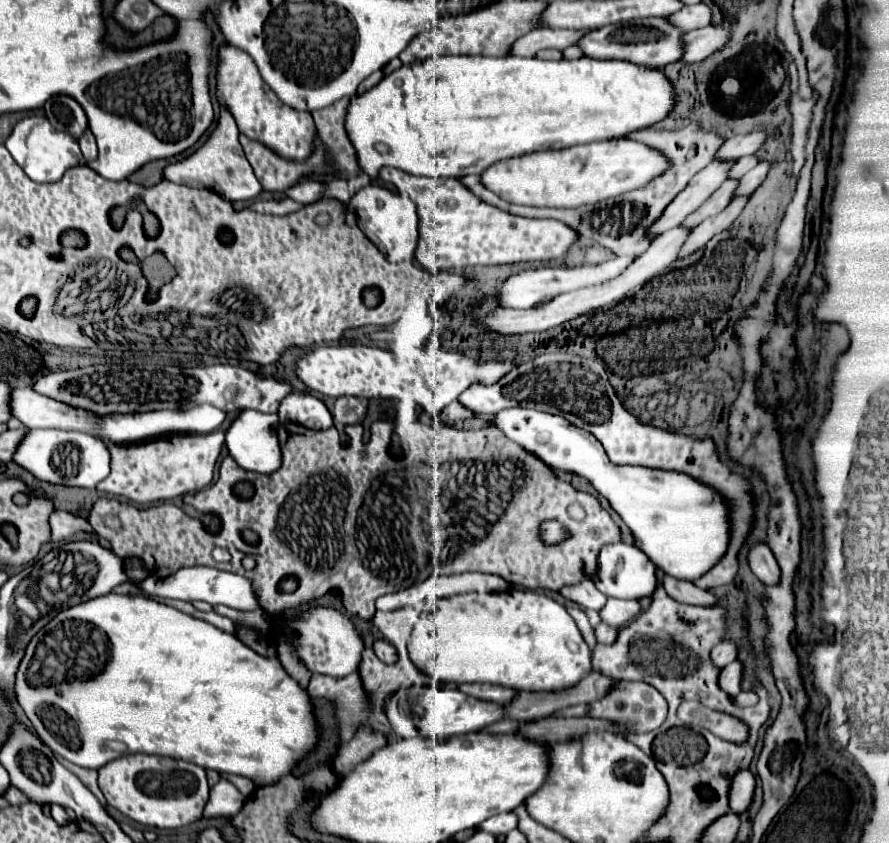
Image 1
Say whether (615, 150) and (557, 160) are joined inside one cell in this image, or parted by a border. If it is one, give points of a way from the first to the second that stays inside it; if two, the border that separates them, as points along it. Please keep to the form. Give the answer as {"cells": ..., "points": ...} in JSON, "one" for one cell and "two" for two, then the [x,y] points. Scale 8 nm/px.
{"cells":"one","points":[[582,180]]}

